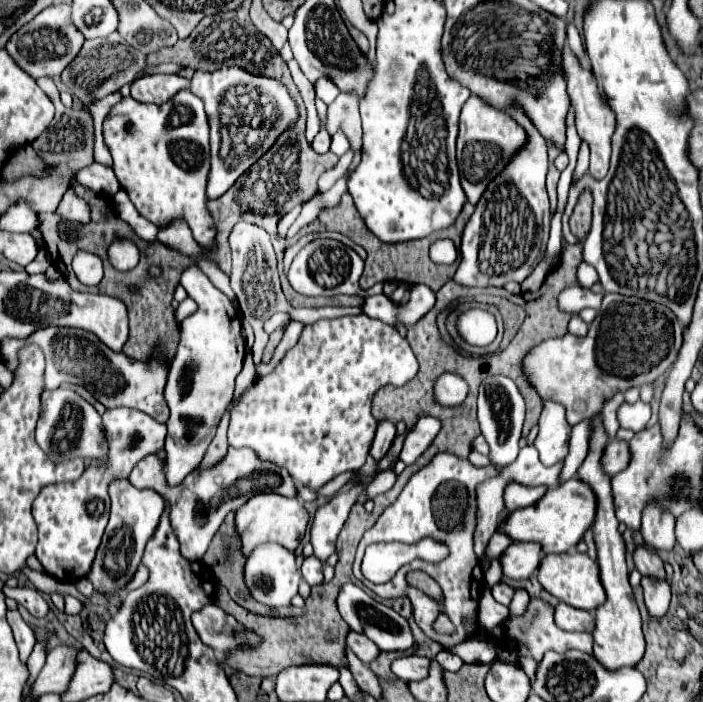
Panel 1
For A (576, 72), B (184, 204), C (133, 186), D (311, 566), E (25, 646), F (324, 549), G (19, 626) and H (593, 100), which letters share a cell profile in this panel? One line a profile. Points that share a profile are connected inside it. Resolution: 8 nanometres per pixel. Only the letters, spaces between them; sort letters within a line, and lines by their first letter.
A H
B C
D
E G
F

